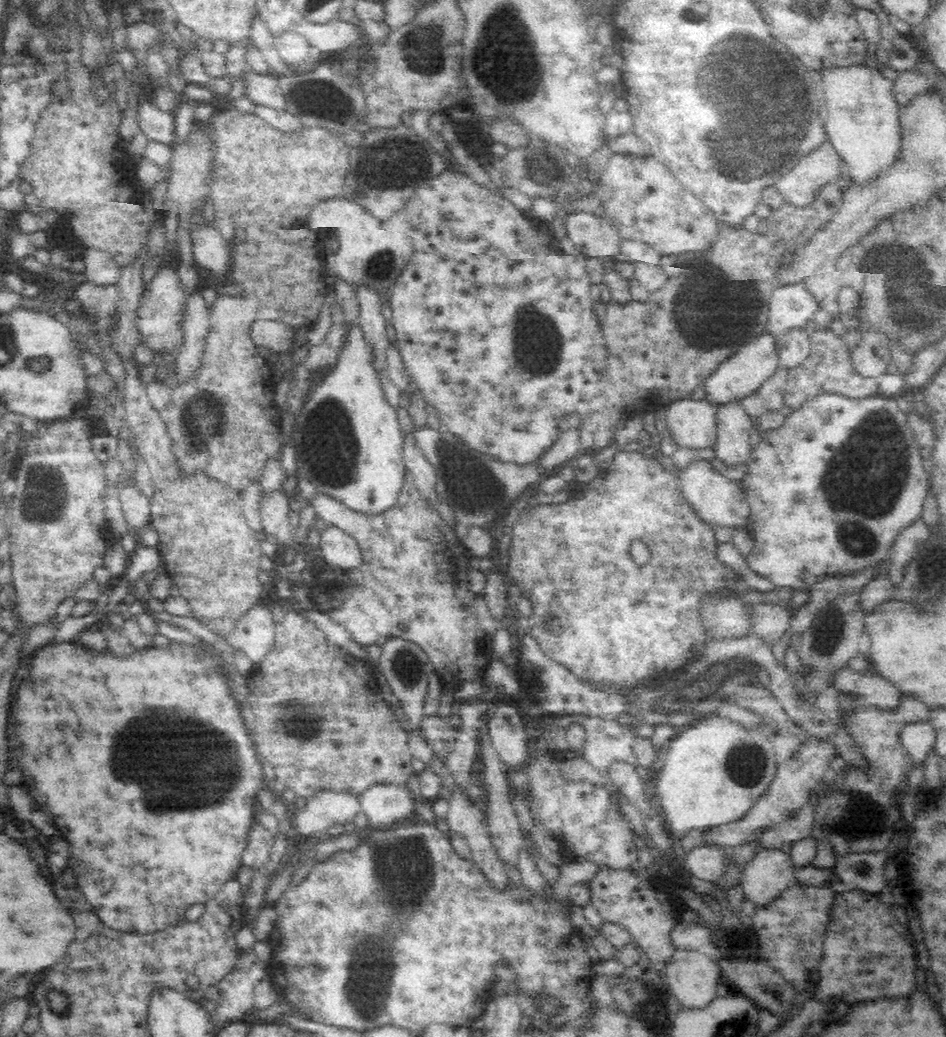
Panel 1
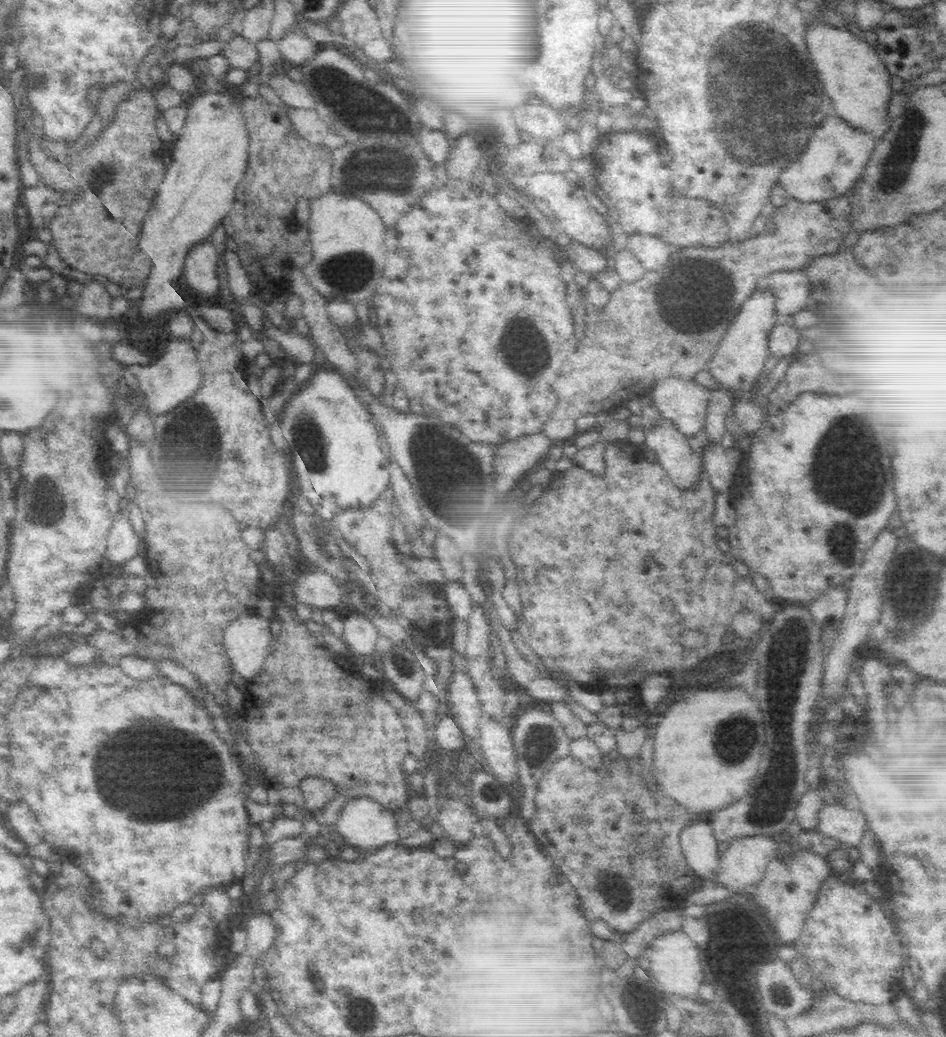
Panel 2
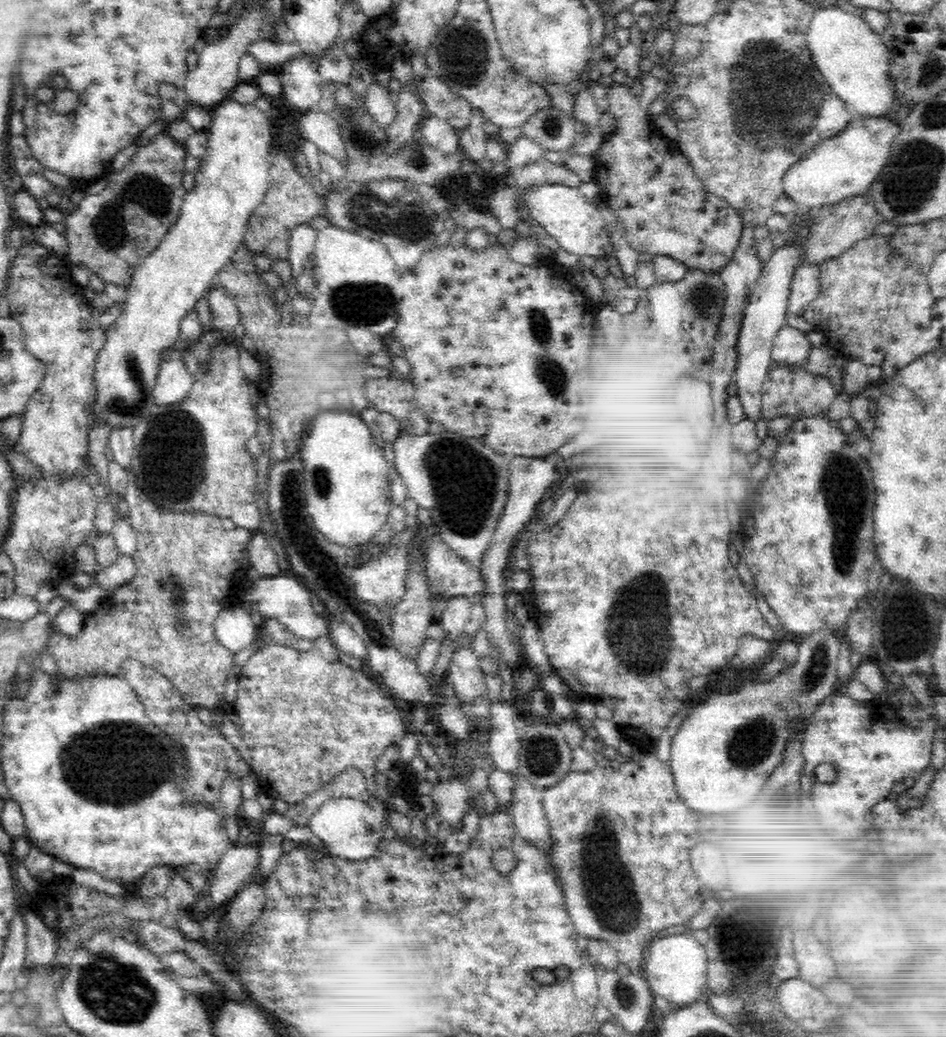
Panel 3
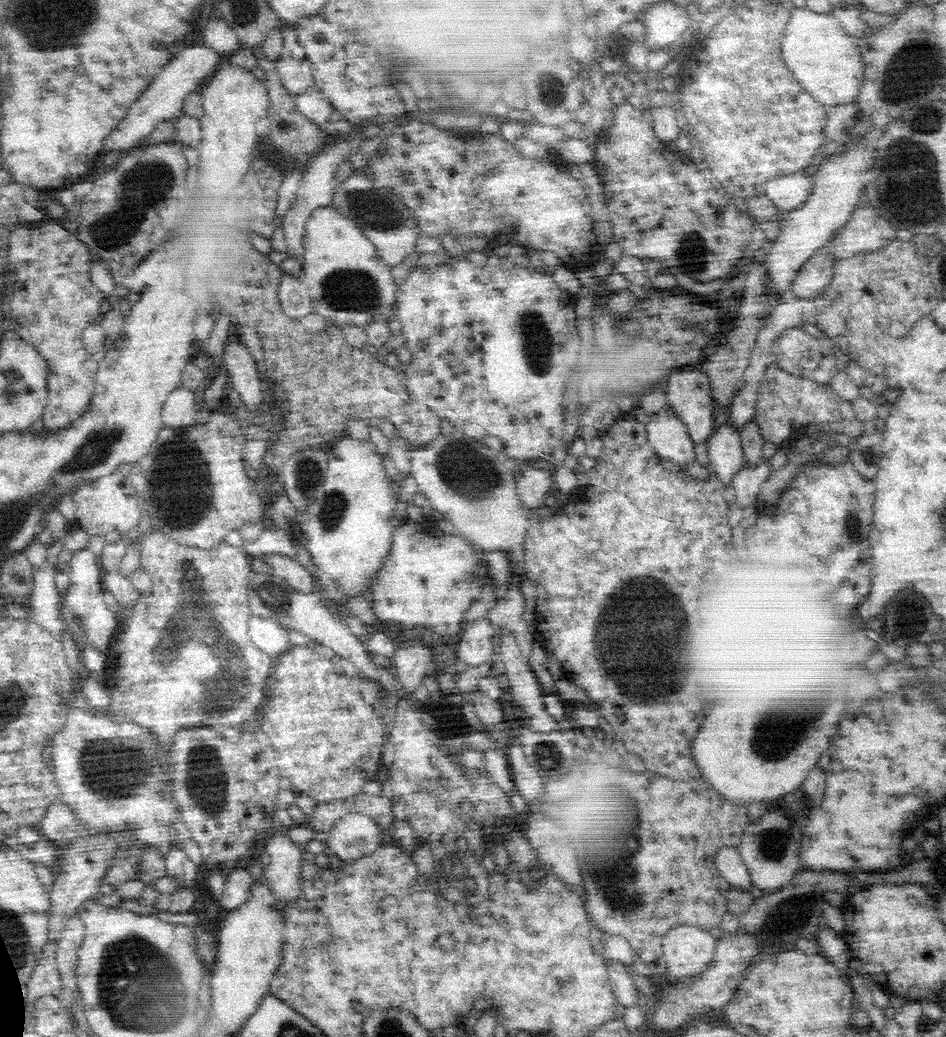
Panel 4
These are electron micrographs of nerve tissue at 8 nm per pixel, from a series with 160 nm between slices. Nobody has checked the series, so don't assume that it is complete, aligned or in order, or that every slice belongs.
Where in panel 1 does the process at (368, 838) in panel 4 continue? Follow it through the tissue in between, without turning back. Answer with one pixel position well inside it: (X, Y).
(383, 806)

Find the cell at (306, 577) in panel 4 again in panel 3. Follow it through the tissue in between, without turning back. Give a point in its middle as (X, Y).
(261, 557)

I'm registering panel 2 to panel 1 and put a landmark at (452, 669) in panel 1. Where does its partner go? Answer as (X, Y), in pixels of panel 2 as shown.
(430, 657)

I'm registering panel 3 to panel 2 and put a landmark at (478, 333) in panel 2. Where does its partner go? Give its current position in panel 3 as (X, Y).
(499, 350)

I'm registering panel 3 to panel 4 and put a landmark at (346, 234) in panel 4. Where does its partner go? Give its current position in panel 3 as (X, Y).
(359, 254)

